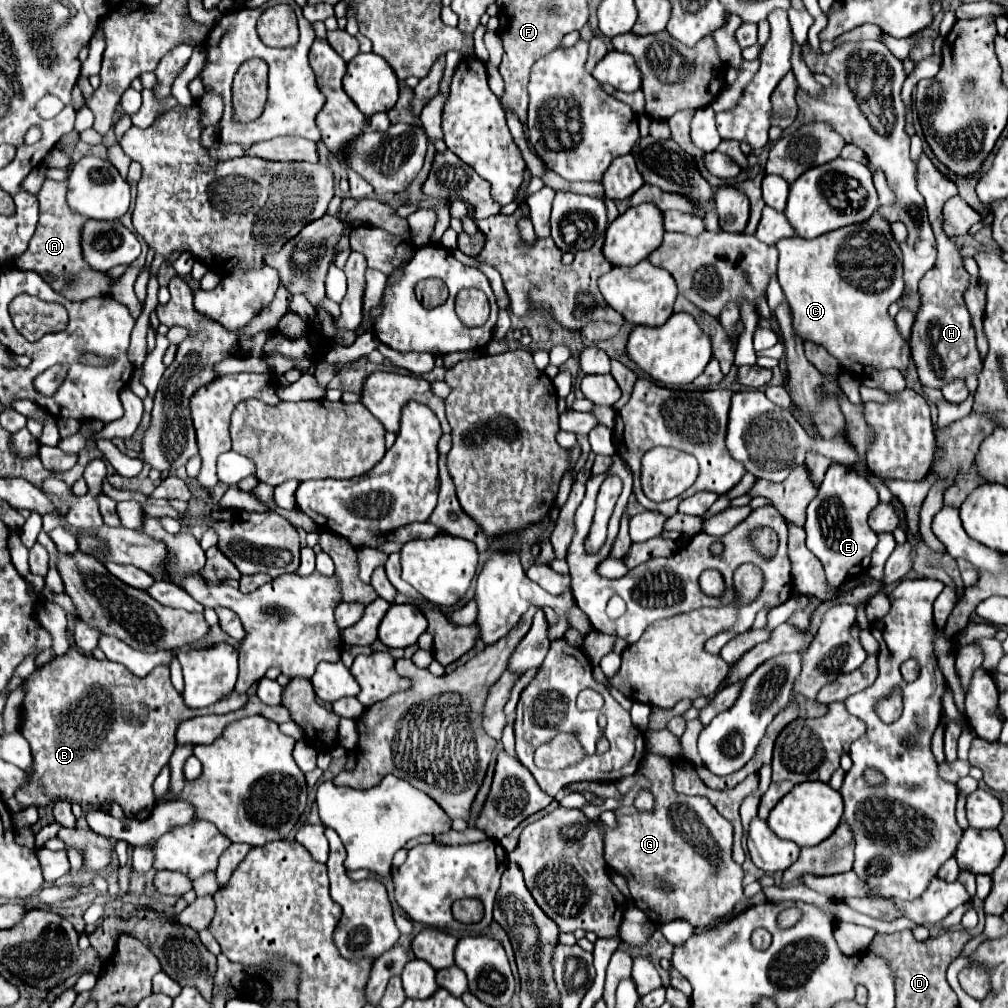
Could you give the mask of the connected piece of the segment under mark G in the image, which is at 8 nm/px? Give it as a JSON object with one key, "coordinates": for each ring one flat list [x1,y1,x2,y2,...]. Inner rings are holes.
{"coordinates":[[648,753,640,761,638,771,652,781,650,791,656,797,656,807,646,813,616,815,616,827,608,827,600,821,598,827,604,833,606,863,626,875,636,907,648,913,654,923,688,919,694,927,702,927,710,919,732,911,736,903,744,901,744,871,730,857,730,821,726,821,706,797,690,797,674,791,672,761,668,757],[654,877,666,879,672,891,658,891]]}

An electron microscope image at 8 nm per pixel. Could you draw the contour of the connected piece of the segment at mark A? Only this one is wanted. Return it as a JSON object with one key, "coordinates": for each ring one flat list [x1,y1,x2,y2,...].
{"coordinates":[[46,179,42,189,38,191,38,203,40,203,40,221,38,221,38,229,30,239,28,249,22,253,22,257,18,257,14,261,14,265,18,269,28,269,28,271,36,271,42,279,48,281,48,285,64,295,70,301,84,301,90,297,100,297,106,295,110,291,112,279,108,279,104,273,98,273,94,269,90,269,84,261,82,261,82,251,80,251,80,229,82,229,82,221,84,217,74,213,68,203,66,203,66,187,68,181,56,183]]}

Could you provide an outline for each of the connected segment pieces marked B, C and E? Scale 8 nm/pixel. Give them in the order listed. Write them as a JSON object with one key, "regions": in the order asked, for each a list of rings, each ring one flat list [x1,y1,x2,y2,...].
{"regions":[[[76,647,38,667,24,681,24,689,26,695,22,701,20,733,30,743,34,761,32,771,28,773,28,783,14,795,16,800,26,803,24,807,46,807,56,799,80,801,88,805,118,801,124,813,132,819,146,819,154,809,152,783,176,749,176,727,184,719,210,713,230,713,246,703,246,693,232,691,210,707,190,709,182,695,172,687,168,667,158,667,146,677,136,677,124,665,108,659,96,661,94,657,80,653]],[[874,213,866,225,850,225,834,233,824,233,814,241,800,237,782,239,776,243,780,251,778,283,786,295,792,313,792,325,798,337,804,341,822,343,828,353,840,357,838,361,858,379,866,379,874,369,896,367,904,371,910,363,910,345,898,335,894,319,888,315,888,307,904,293,902,281,902,251,890,233,890,225]],[[832,463,826,471,818,495,808,505,806,517,806,547,820,559,826,571,826,579,832,587,844,583,850,577,866,573,870,567,870,555,876,547,876,533,868,525,868,513,878,505,876,489,854,471,840,463]]]}

